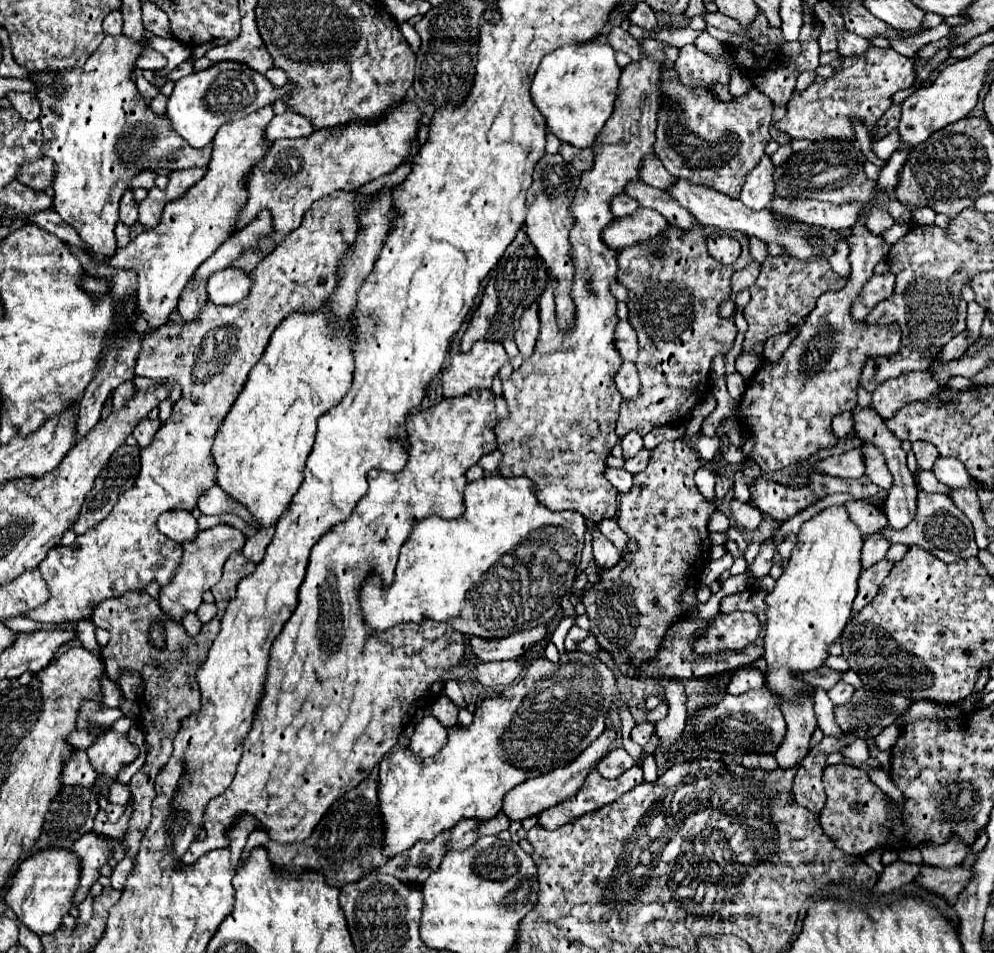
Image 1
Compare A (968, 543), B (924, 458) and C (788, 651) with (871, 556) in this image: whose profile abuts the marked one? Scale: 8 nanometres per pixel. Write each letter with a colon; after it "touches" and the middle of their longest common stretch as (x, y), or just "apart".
A: touches (885, 536)
B: apart
C: touches (861, 553)

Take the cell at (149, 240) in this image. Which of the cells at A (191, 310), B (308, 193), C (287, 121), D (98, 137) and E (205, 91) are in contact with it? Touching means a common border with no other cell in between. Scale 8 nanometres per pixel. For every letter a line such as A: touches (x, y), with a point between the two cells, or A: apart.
A: touches (182, 292)
B: touches (246, 188)
C: touches (265, 128)
D: touches (211, 153)
E: touches (237, 119)

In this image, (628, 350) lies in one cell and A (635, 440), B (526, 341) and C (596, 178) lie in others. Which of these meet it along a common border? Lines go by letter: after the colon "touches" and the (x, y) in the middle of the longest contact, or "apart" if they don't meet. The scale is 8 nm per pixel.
A: apart
B: apart
C: touches (614, 344)

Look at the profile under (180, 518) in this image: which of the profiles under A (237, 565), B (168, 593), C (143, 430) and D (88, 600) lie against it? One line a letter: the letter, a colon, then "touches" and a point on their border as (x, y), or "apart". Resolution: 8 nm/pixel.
A: apart
B: touches (190, 539)
C: apart
D: touches (162, 532)

